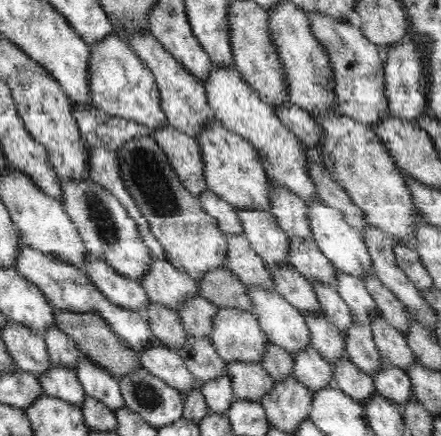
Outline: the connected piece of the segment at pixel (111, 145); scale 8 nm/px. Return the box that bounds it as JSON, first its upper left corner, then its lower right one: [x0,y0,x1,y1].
[72,105,165,260]

